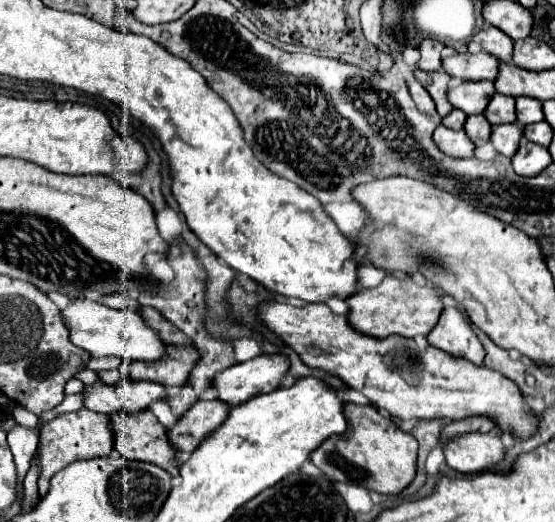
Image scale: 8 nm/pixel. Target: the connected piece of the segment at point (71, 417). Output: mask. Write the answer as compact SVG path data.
M81 409L79 413L61 413L55 419L47 421L45 427L41 427L41 445L37 449L39 465L41 465L39 495L47 495L51 475L61 471L63 467L67 467L79 459L107 457L107 455L111 455L113 449L115 449L115 433L111 433L109 415L101 415L91 409Z

